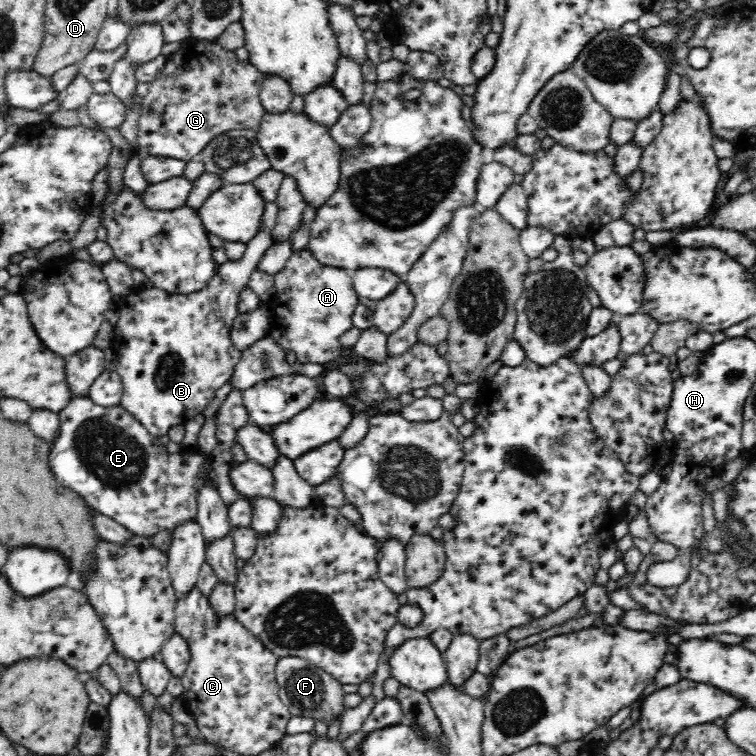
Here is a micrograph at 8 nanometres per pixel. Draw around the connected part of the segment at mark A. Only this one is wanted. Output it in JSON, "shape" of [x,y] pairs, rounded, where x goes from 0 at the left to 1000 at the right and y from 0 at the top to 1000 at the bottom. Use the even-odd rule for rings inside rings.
{"shape":[[[406,329],[386,335],[376,357],[361,365],[364,389],[351,447],[361,450],[376,467],[388,466],[394,480],[433,485],[433,480],[447,476],[456,462],[450,456],[450,444],[467,433],[466,418],[476,402],[463,361],[426,352]]]}

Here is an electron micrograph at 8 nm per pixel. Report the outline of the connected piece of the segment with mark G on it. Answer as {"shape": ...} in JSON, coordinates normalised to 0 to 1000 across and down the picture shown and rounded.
{"shape":[[[250,50],[237,67],[225,73],[214,102],[200,108],[196,124],[187,132],[187,151],[183,164],[183,192],[187,205],[196,204],[238,213],[254,213],[272,190],[307,172],[336,172],[347,161],[351,147],[344,136],[343,119],[351,104],[327,79],[313,81],[310,69],[302,69],[284,58],[284,53],[257,53]]]}

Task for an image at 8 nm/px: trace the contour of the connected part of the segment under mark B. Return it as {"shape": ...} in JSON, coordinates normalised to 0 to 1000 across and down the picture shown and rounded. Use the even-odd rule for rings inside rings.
{"shape":[[[351,266],[351,274],[348,278],[348,290],[344,298],[344,304],[341,304],[341,310],[331,317],[331,320],[325,320],[325,332],[323,339],[313,345],[299,345],[294,349],[288,351],[287,361],[278,369],[275,377],[254,389],[225,389],[218,384],[200,380],[198,382],[177,382],[171,390],[164,393],[157,393],[151,399],[151,405],[156,411],[157,421],[153,426],[153,430],[149,431],[151,442],[149,442],[149,452],[148,459],[153,462],[155,466],[155,478],[156,481],[153,484],[153,493],[159,497],[163,508],[163,521],[160,526],[159,534],[167,540],[169,546],[175,546],[180,554],[183,554],[194,567],[198,570],[198,574],[205,578],[217,577],[222,574],[222,569],[228,566],[228,563],[234,563],[238,561],[243,561],[243,558],[249,558],[251,556],[253,549],[259,550],[259,548],[265,548],[270,540],[272,540],[272,534],[283,526],[283,519],[288,516],[291,512],[299,509],[306,504],[311,484],[317,479],[319,466],[312,462],[312,456],[310,456],[310,451],[304,447],[306,431],[308,429],[310,421],[312,421],[316,415],[313,411],[313,399],[316,398],[316,392],[320,384],[327,380],[331,364],[339,357],[341,345],[347,341],[347,337],[360,325],[360,316],[357,316],[357,307],[360,307],[360,302],[366,295],[366,270],[365,266],[354,267]]]}

